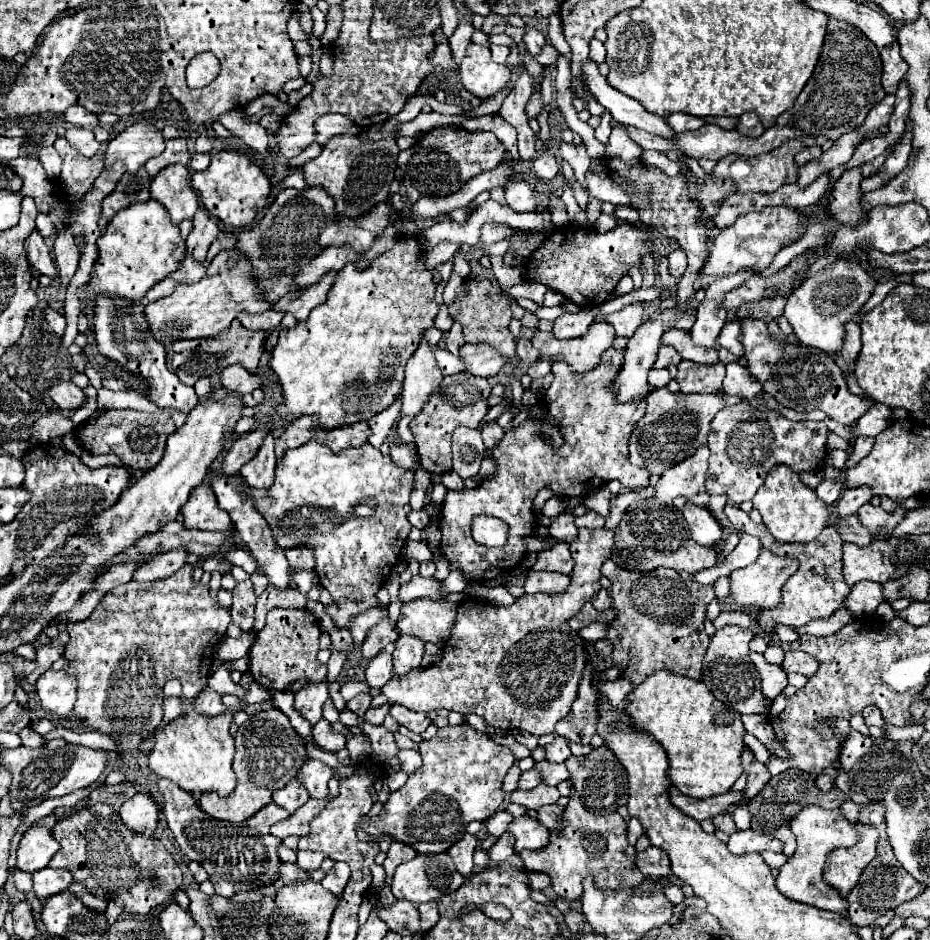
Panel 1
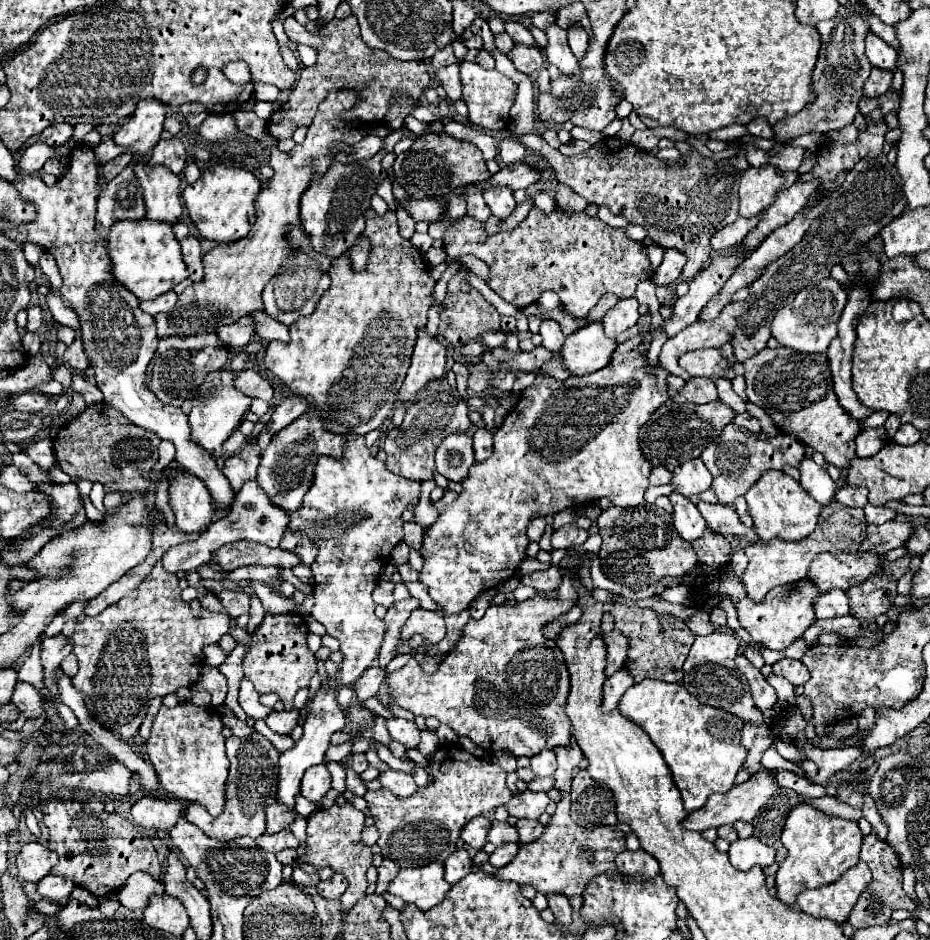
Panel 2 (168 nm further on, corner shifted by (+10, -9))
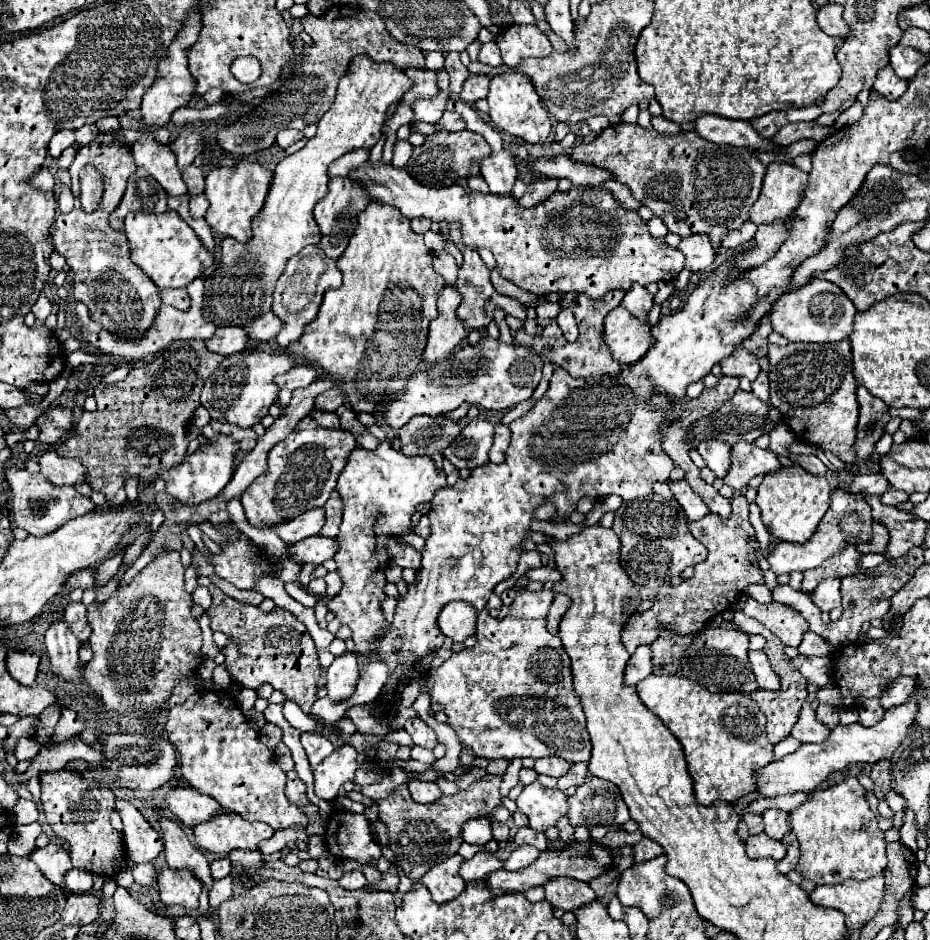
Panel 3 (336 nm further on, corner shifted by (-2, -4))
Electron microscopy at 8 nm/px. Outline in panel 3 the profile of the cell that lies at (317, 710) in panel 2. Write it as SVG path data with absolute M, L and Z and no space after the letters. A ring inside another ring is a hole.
M345 652L341 658L335 658L335 662L327 670L327 698L331 702L349 700L355 692L357 680L359 680L357 656Z

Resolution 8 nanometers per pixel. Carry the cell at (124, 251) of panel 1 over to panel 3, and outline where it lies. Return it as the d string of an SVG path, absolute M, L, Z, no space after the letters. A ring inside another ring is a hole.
M175 210L163 214L129 214L125 218L125 234L131 244L131 260L155 282L157 288L185 288L213 264L213 256L203 248L191 226Z

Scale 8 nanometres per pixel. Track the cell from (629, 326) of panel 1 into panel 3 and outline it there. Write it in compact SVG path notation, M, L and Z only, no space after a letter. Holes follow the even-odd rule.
M633 284L631 290L625 294L625 298L621 300L619 306L625 308L635 318L645 318L649 314L651 306L653 306L653 298L651 298L651 294L647 292L645 286Z

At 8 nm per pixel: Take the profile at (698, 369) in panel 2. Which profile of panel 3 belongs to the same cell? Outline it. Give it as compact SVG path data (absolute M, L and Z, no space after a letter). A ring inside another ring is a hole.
M737 346L731 356L721 360L721 372L725 376L745 376L753 382L759 374L759 362L743 346Z

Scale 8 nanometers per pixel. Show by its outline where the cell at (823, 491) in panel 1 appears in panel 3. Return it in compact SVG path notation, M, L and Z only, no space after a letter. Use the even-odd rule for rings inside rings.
M811 454L811 456L791 456L791 460L797 462L799 466L803 466L805 470L809 470L811 474L819 476L819 478L825 478L827 472L829 472L829 468L815 454Z

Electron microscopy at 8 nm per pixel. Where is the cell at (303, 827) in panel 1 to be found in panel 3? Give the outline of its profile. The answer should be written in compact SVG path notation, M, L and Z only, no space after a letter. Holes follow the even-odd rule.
M295 826L295 828L283 828L283 830L277 830L275 836L263 844L259 844L259 850L263 854L273 854L273 852L297 852L297 842L299 840L307 840L307 834L303 828Z

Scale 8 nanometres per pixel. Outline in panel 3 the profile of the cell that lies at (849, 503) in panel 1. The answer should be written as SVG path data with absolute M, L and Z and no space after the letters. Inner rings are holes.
M879 474L855 476L853 482L851 482L851 486L849 486L851 494L863 494L863 496L881 496L887 490L889 490L889 484Z

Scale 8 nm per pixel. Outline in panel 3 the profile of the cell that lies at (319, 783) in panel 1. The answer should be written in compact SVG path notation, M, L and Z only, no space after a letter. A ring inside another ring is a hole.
M345 744L341 748L335 748L333 754L329 754L315 770L315 794L323 800L337 798L343 784L353 782L353 776L357 772L357 752L353 746Z

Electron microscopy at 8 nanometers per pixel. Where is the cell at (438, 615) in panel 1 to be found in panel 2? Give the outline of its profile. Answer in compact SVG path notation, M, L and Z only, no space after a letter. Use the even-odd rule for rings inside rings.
M415 609L401 629L401 639L409 639L415 633L423 635L429 643L439 643L447 633L445 619L435 611Z

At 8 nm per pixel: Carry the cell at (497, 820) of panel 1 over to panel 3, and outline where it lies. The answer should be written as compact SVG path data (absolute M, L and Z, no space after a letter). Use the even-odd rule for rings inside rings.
M473 818L463 826L463 840L469 844L487 844L493 840L491 820L489 818Z

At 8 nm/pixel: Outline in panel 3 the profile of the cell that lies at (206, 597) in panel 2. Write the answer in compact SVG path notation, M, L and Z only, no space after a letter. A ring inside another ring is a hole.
M213 584L209 586L209 592L213 596L213 604L207 610L211 616L211 630L221 630L239 644L229 644L221 649L231 678L239 680L239 684L245 688L259 688L261 684L269 682L275 690L283 692L287 700L295 700L303 712L309 714L311 704L315 702L321 666L313 638L307 632L305 624L285 608L261 612L257 606L241 604L223 594Z

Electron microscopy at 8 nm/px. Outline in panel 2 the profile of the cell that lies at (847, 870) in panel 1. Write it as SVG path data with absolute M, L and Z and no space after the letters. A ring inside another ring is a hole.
M867 863L851 867L835 883L803 891L797 897L797 907L813 917L827 917L835 923L845 923L851 909L859 901L861 891L871 883L871 869Z

